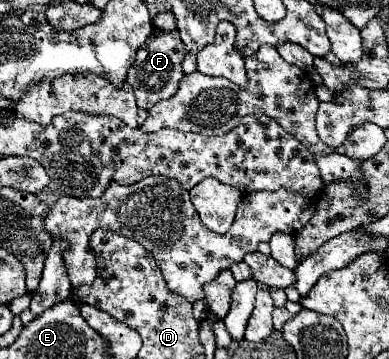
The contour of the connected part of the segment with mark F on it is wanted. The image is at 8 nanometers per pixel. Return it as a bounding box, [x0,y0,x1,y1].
[128,31,184,109]

